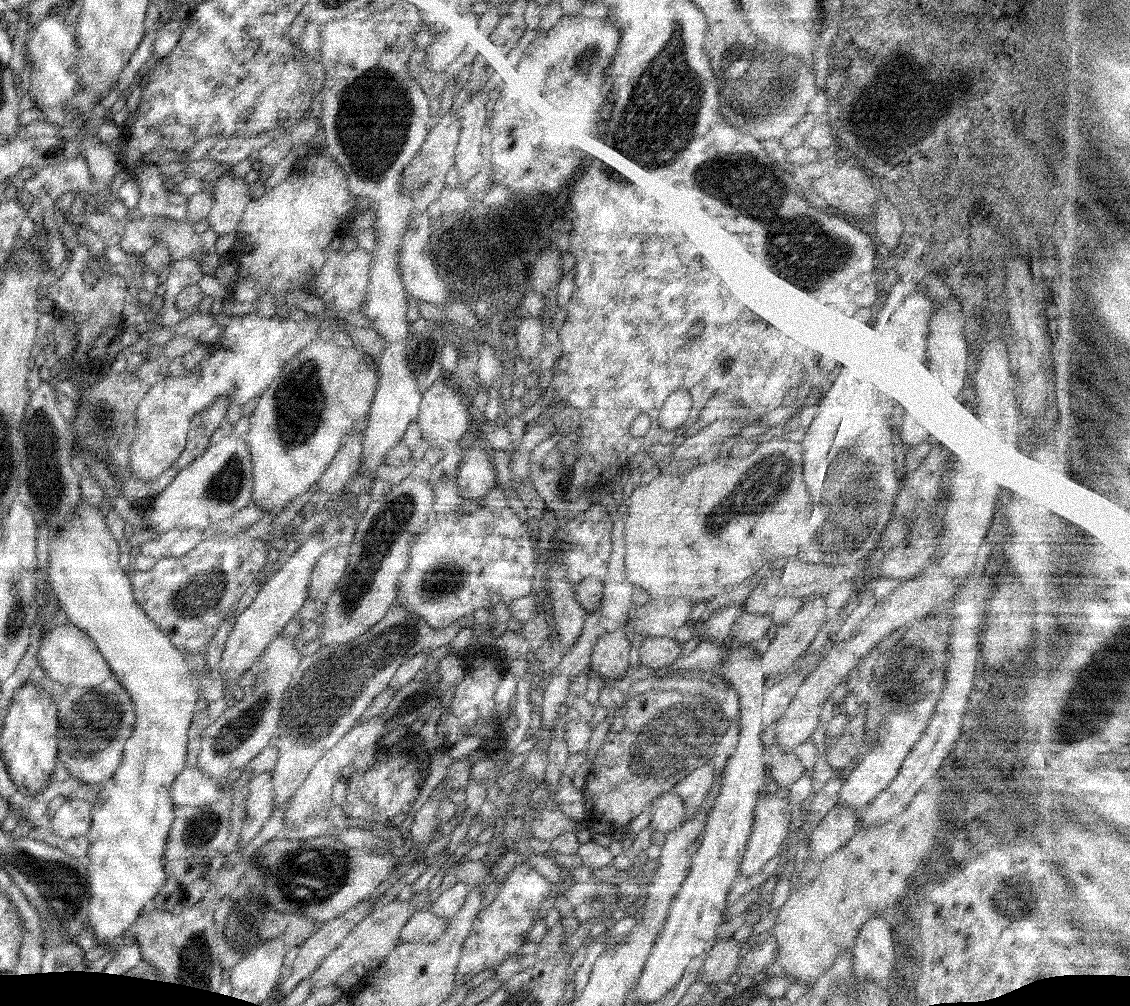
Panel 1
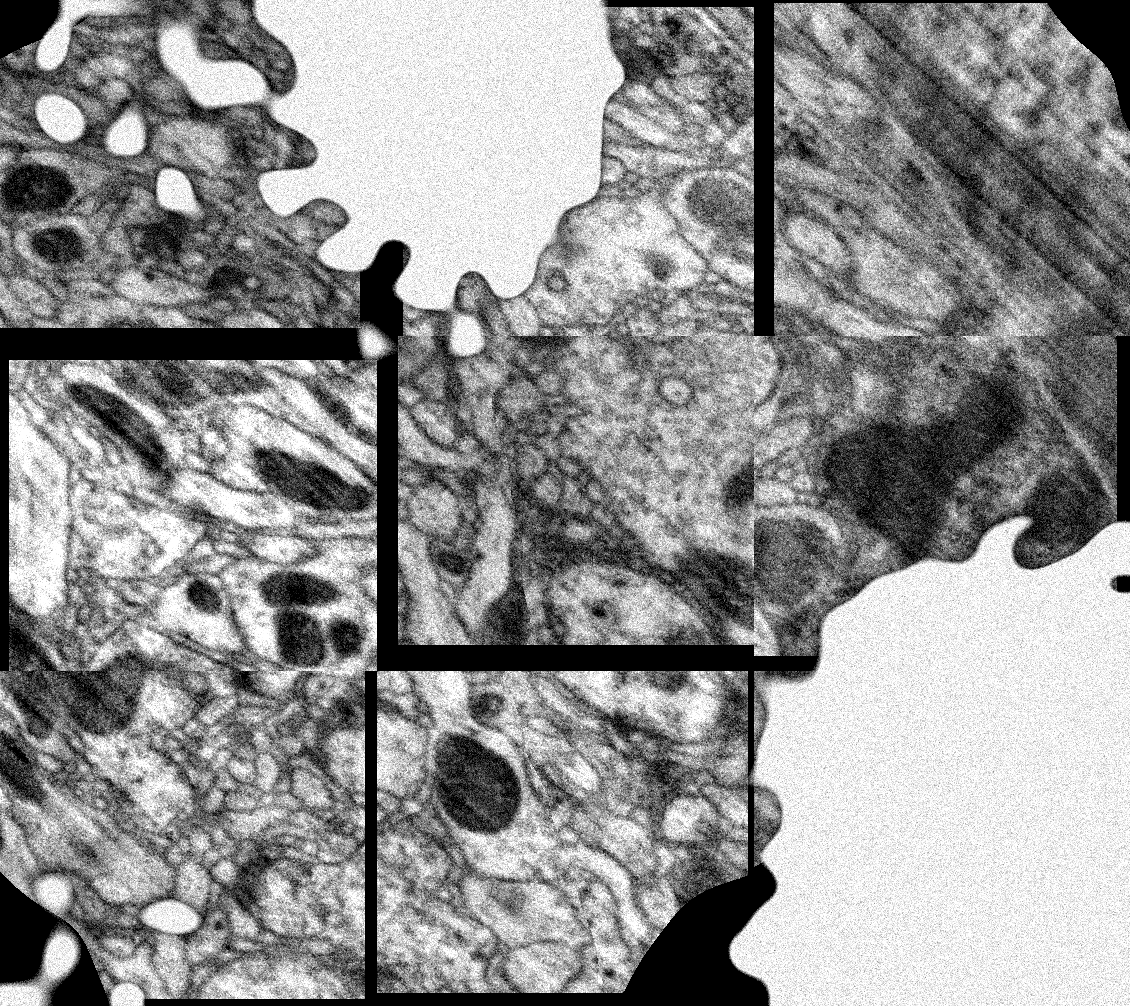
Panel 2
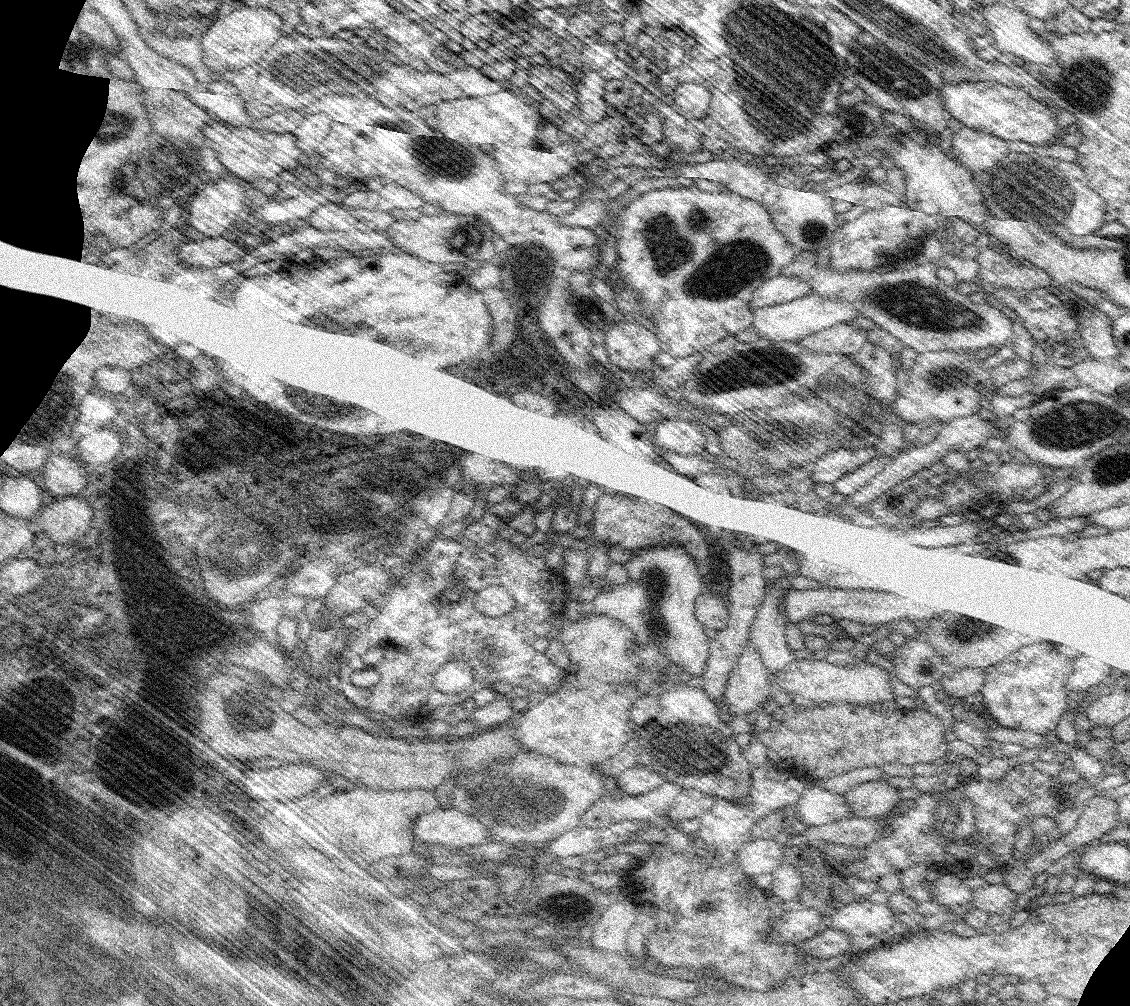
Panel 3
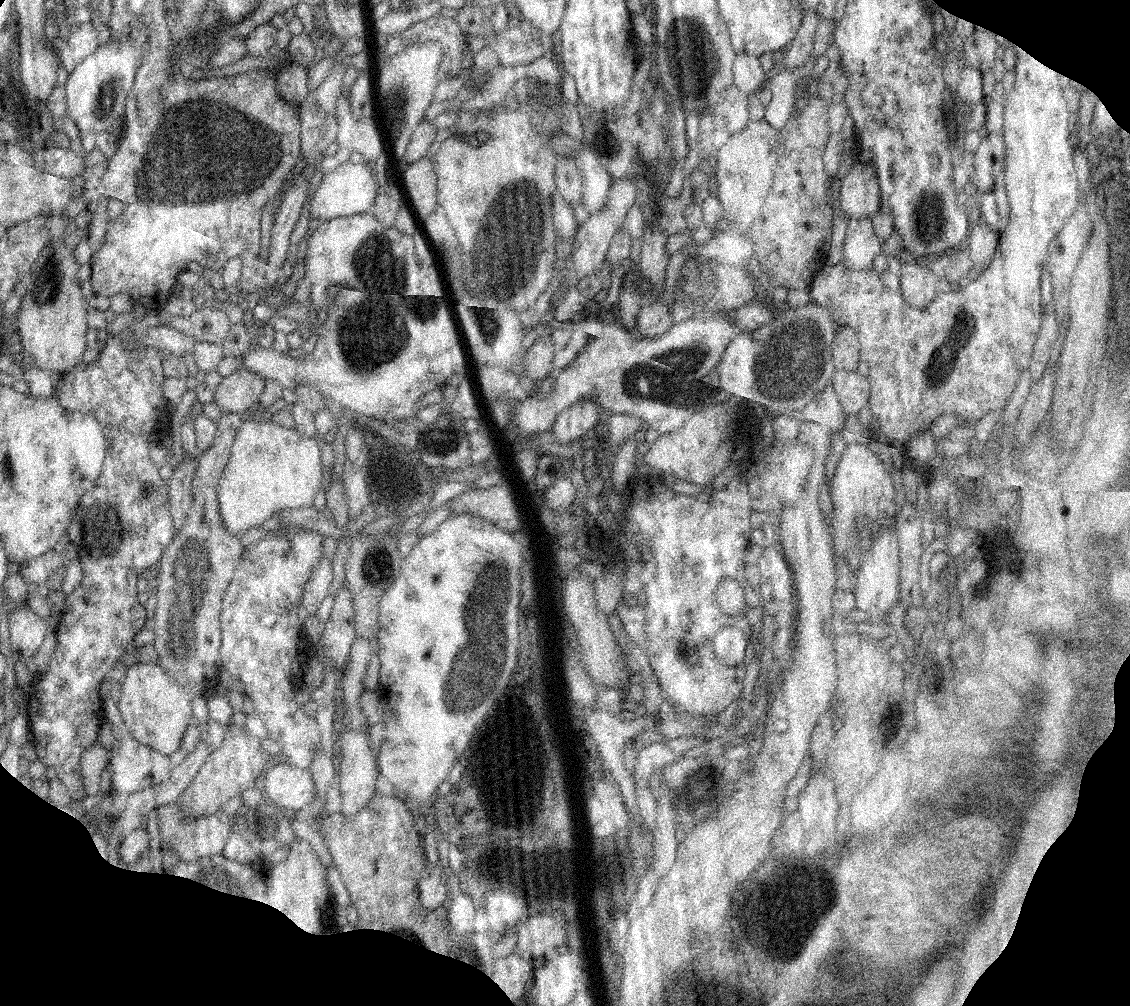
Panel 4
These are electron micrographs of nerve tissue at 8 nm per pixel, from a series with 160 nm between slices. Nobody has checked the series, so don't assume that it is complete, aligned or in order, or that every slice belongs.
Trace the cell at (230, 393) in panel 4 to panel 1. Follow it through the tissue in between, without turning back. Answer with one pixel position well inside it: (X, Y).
(229, 196)

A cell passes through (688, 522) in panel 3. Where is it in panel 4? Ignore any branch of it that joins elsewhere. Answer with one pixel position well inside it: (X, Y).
(570, 424)

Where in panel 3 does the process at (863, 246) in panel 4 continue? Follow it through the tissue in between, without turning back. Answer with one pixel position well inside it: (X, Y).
(817, 805)

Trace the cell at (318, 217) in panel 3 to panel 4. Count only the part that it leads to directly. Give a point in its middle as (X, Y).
(338, 634)

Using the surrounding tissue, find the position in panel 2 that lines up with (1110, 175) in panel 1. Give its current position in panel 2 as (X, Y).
(1079, 334)

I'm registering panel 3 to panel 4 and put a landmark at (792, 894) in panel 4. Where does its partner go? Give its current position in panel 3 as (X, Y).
(154, 772)

